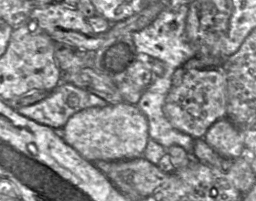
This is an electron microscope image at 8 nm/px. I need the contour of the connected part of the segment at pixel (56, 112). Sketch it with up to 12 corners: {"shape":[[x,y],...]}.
{"shape":[[62,81],[45,99],[16,110],[62,130],[103,98]]}

